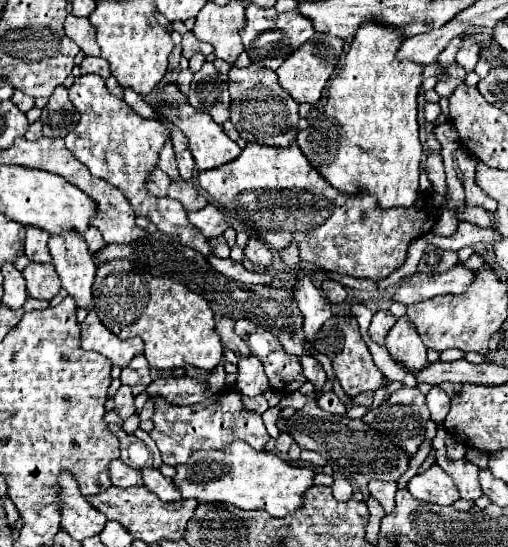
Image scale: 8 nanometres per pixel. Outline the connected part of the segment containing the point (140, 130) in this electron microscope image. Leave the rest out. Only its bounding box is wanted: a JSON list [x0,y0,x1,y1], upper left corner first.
[64,74,212,256]

